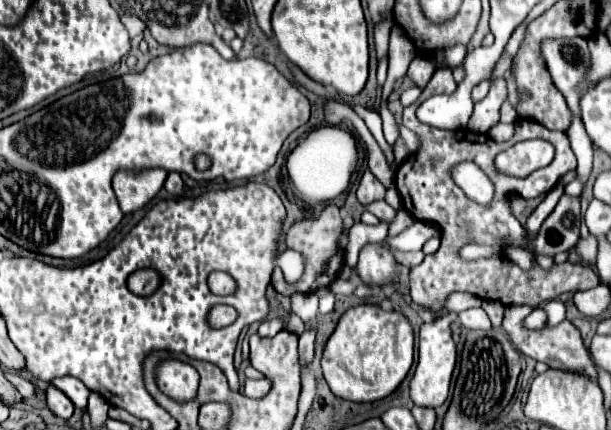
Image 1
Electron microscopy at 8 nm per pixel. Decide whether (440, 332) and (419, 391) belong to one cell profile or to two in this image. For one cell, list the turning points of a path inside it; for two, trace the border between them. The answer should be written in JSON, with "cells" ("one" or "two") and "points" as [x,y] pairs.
{"cells":"one","points":[[424,376]]}

